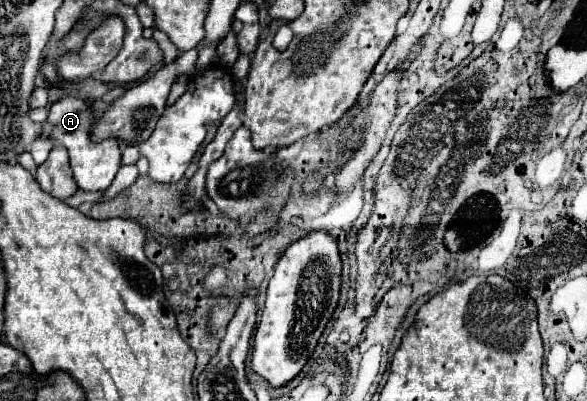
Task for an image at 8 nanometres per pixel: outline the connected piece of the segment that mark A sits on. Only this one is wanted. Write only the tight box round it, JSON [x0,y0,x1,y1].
[39,96,121,190]

